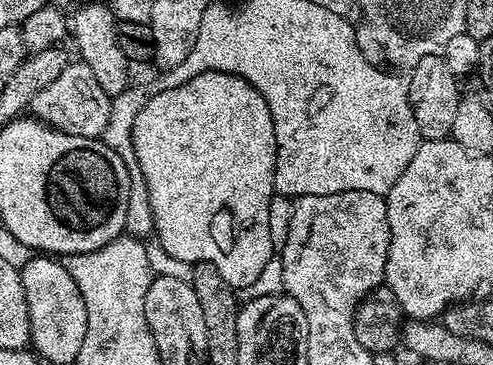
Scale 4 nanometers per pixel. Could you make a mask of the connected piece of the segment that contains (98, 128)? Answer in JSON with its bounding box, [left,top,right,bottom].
[29,62,110,138]

